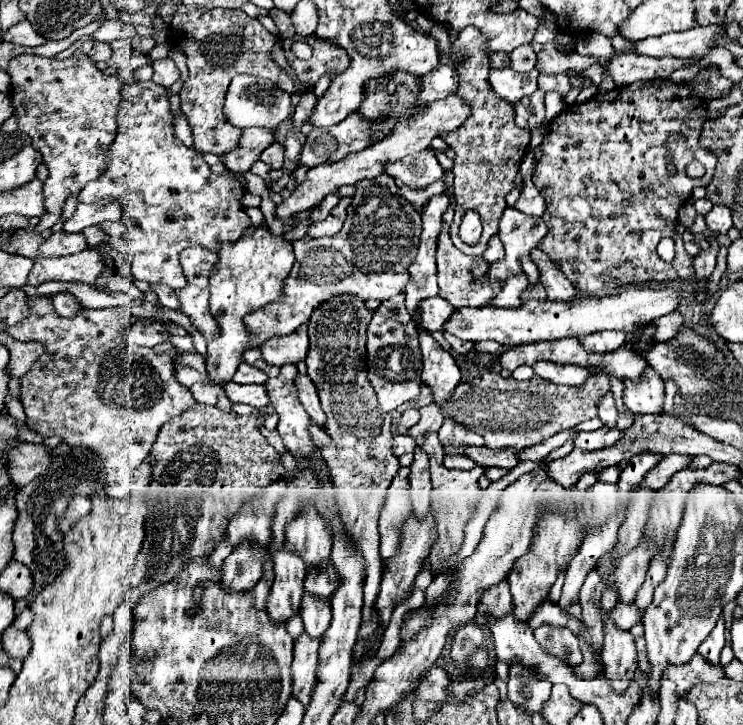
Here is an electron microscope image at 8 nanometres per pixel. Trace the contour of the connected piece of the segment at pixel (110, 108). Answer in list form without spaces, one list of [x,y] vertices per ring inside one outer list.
[[[20,54],[10,60],[8,74],[12,78],[12,92],[10,100],[14,104],[14,116],[18,118],[20,130],[32,138],[34,148],[42,154],[44,164],[48,166],[50,176],[44,180],[44,206],[46,212],[42,214],[34,232],[42,232],[52,228],[52,224],[60,218],[64,200],[70,194],[78,194],[90,180],[96,180],[106,170],[106,156],[108,148],[116,138],[116,116],[122,102],[122,84],[116,76],[106,76],[102,70],[96,68],[90,54],[80,58],[44,58],[38,54]]]

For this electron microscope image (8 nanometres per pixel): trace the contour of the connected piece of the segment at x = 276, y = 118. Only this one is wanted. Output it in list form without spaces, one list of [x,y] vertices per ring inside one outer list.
[[[236,76],[230,82],[230,88],[226,92],[224,102],[224,114],[230,124],[236,128],[248,128],[248,126],[262,126],[276,130],[280,122],[284,122],[292,112],[292,96],[284,90],[280,90],[274,82],[262,80],[256,76]]]

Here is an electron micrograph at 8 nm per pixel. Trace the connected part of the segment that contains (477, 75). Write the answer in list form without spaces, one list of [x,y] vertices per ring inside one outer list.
[[[464,28],[456,38],[456,42],[452,44],[454,58],[458,60],[458,74],[460,74],[460,84],[456,94],[460,94],[472,106],[472,114],[468,116],[464,126],[440,136],[456,152],[454,170],[452,170],[456,212],[454,212],[454,222],[450,226],[450,236],[454,246],[456,246],[458,226],[466,210],[476,210],[484,226],[482,238],[476,246],[456,246],[470,256],[482,256],[490,236],[498,232],[499,220],[506,208],[506,196],[514,188],[518,164],[522,162],[530,142],[530,132],[518,128],[514,122],[514,106],[506,100],[498,100],[498,96],[490,92],[490,82],[486,80],[486,76],[490,74],[490,52],[486,52],[484,44],[486,44],[486,36],[482,36],[478,28]]]

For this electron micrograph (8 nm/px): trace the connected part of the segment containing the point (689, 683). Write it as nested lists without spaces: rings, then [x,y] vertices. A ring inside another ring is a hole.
[[[698,652],[686,664],[670,664],[670,668],[662,674],[662,680],[672,680],[676,684],[678,696],[684,695],[698,682],[714,682],[718,678],[724,678],[724,668],[720,664],[708,664]]]

